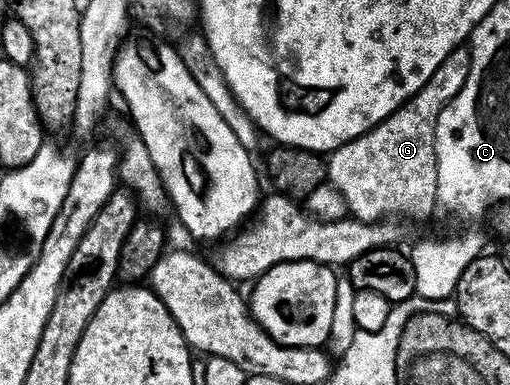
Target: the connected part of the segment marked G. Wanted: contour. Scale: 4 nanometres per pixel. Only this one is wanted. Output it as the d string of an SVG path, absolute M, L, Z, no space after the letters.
M456 50L448 53L446 59L438 63L434 75L426 79L423 87L397 107L386 120L380 121L361 137L355 137L345 145L331 150L327 158L328 181L335 189L342 191L348 204L348 212L355 220L379 223L396 215L392 213L401 213L404 217L428 217L438 209L438 171L434 151L436 120L442 107L450 103L452 94L462 91L459 85L465 82L466 75L470 75L470 51Z

